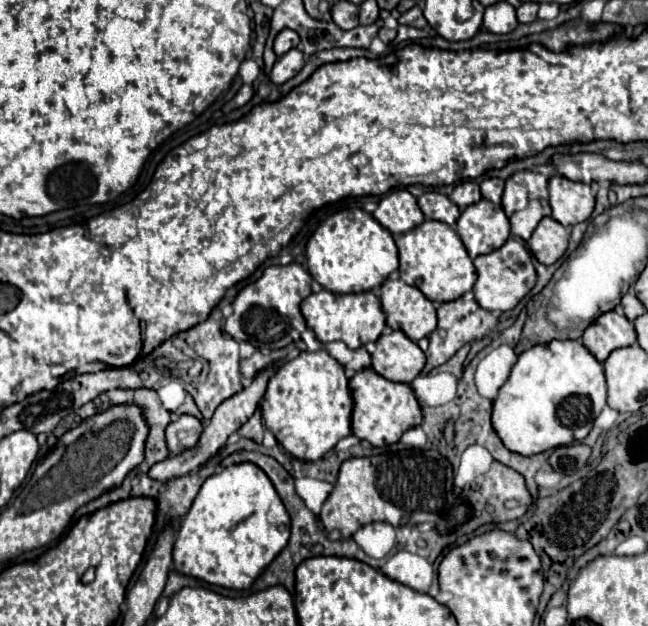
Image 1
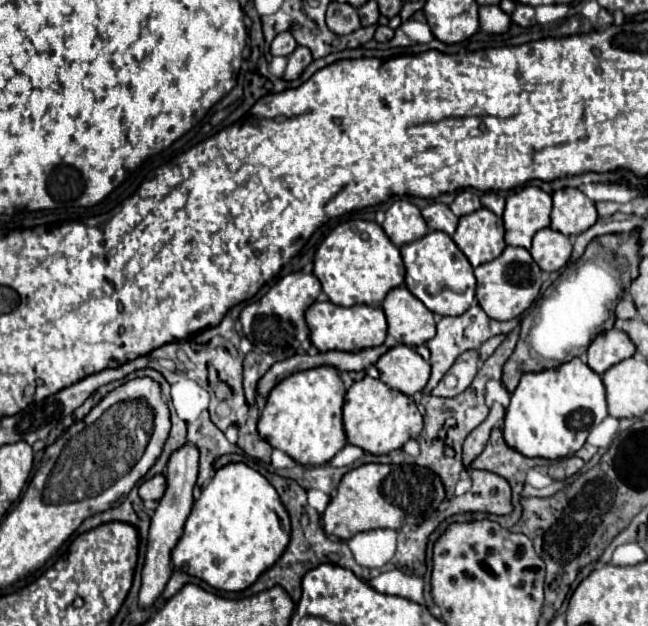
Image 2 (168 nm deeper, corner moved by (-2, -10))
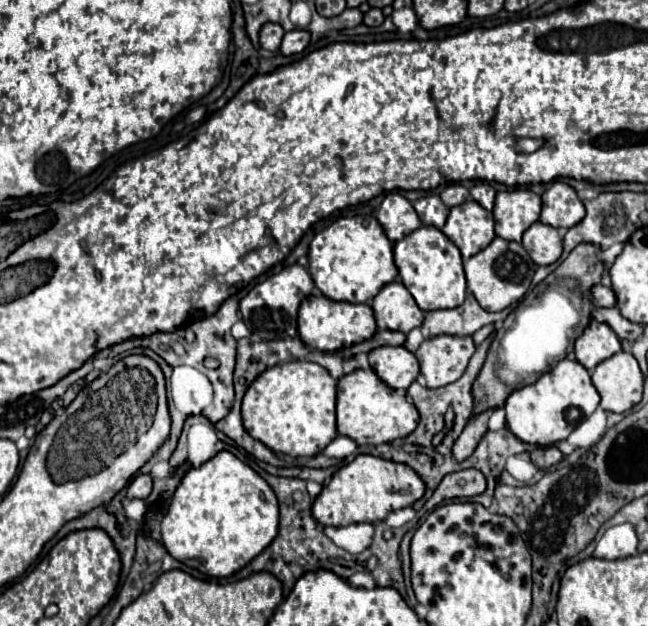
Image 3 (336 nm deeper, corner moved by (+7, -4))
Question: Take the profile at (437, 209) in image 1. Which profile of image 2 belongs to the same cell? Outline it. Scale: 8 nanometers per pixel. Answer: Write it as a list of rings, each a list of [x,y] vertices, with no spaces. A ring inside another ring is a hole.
[[[444,203],[426,205],[422,209],[422,217],[426,219],[430,231],[444,231],[444,233],[452,235],[456,231],[456,225],[458,225],[458,217]]]

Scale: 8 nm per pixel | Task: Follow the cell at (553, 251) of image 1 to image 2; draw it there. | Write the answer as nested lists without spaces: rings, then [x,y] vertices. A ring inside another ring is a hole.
[[[542,229],[534,235],[530,255],[540,265],[542,271],[558,271],[562,269],[572,253],[572,243],[566,235],[554,229]]]

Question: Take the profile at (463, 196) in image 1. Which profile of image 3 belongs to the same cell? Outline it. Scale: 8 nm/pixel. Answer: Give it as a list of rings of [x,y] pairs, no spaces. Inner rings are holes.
[[[450,183],[446,186],[445,191],[441,193],[441,201],[451,209],[455,205],[461,205],[469,199],[469,189],[463,187],[461,183]]]

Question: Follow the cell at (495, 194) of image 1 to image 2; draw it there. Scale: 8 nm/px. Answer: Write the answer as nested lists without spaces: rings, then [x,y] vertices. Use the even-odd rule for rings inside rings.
[[[484,193],[482,195],[482,205],[486,209],[490,209],[492,213],[502,215],[502,211],[504,211],[504,197],[498,195],[498,193]]]

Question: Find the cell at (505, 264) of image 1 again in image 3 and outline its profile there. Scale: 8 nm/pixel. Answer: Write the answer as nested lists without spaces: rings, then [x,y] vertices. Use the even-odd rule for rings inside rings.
[[[495,237],[481,253],[465,259],[463,265],[467,275],[467,289],[473,293],[477,303],[489,311],[503,311],[505,307],[515,305],[527,293],[537,267],[521,243],[505,241],[501,237]]]

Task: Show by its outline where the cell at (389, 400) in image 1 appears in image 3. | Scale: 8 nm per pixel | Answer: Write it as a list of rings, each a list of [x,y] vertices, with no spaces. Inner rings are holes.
[[[357,369],[343,375],[337,385],[337,433],[353,439],[357,445],[381,445],[407,437],[419,421],[413,403],[399,391],[387,387],[371,369]]]

